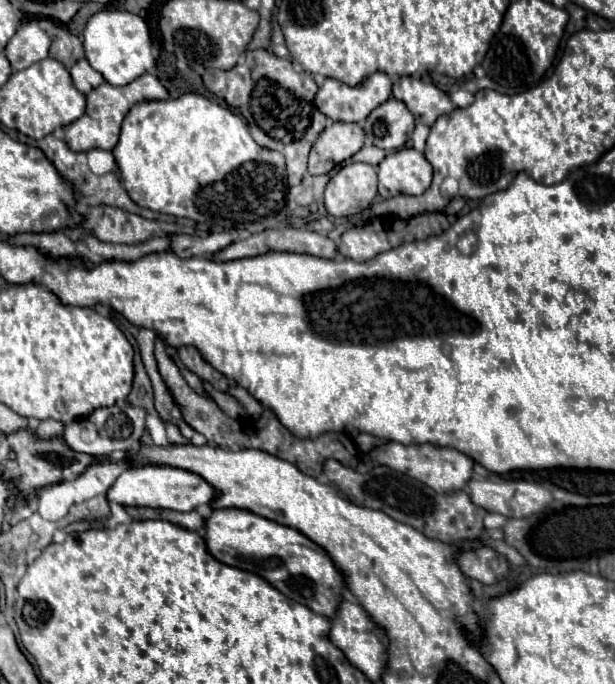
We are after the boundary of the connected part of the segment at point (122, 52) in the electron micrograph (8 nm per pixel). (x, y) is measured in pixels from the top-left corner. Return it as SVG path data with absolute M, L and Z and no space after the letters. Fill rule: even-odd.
M100 11L92 15L84 29L84 49L88 63L116 87L124 87L156 67L148 25L142 17L128 11Z

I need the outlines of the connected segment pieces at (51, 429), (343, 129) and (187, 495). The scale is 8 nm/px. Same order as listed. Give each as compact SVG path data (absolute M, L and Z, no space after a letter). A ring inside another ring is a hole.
M48 419L48 421L42 421L42 423L40 423L40 427L36 429L36 435L42 437L42 439L50 439L50 437L62 435L62 429L64 429L62 423Z
M332 123L326 127L310 153L308 171L312 175L330 173L336 165L350 159L364 145L364 131L356 123Z
M144 465L132 467L120 473L116 483L108 489L108 501L114 501L124 507L156 507L156 509L174 509L174 511L192 511L200 505L206 505L218 493L198 475L176 469L176 467L158 467L158 465Z

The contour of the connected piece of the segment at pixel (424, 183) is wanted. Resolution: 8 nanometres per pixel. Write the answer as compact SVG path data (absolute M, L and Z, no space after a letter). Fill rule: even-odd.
M400 149L378 165L378 181L390 195L422 195L432 181L432 165L416 149Z

